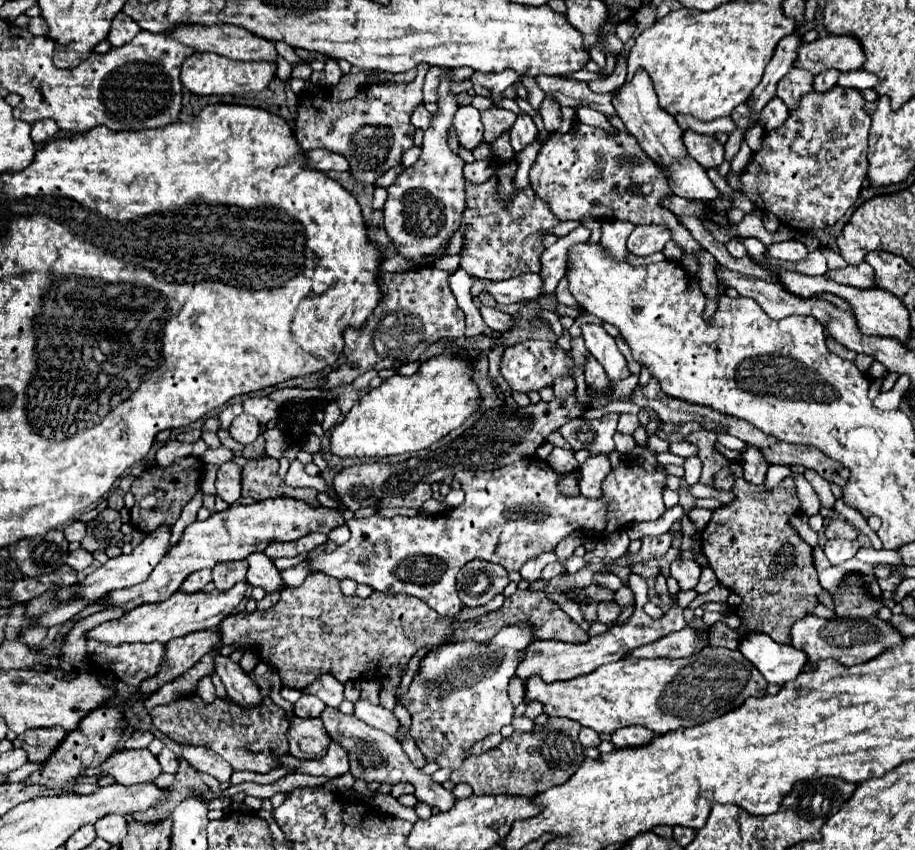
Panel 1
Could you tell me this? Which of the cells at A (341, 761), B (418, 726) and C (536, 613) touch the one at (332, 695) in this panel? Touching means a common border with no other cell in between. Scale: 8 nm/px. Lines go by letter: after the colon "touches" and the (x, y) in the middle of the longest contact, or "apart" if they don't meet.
A: apart
B: apart
C: touches (329, 674)

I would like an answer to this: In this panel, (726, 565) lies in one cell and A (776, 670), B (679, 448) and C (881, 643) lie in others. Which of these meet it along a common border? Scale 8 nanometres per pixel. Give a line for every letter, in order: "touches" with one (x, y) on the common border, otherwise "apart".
A: touches (764, 633)
B: touches (692, 443)
C: touches (793, 623)

